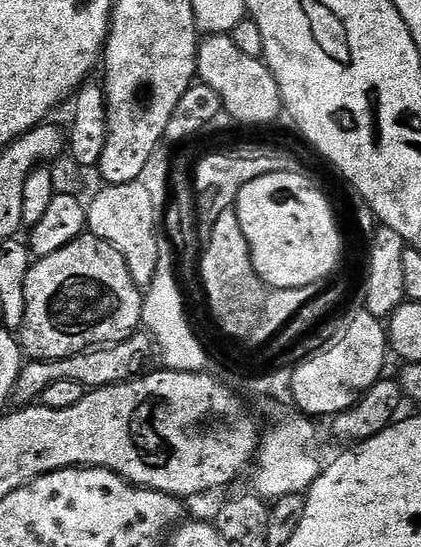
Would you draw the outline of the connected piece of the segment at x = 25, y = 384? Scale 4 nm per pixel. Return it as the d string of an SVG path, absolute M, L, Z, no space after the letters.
M135 333L124 341L91 347L88 351L81 351L67 359L39 359L25 364L18 378L16 388L17 402L22 405L30 405L35 402L52 385L52 381L76 381L87 389L111 387L121 383L129 383L132 379L141 379L151 370L150 362L156 359L156 347L149 334Z

